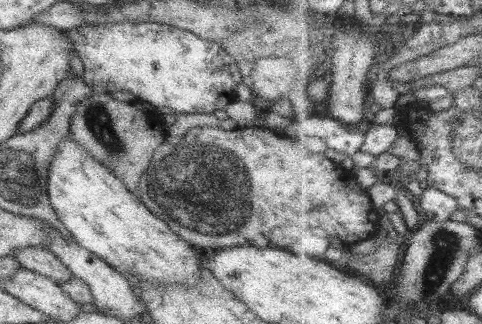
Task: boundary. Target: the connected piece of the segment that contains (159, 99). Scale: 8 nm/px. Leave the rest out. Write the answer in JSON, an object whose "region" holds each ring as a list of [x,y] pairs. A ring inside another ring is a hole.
{"region":[[[124,21],[93,27],[82,25],[67,31],[67,34],[83,62],[83,81],[92,90],[110,93],[128,90],[136,100],[144,100],[158,108],[171,108],[180,114],[213,113],[214,110],[224,110],[226,105],[237,100],[235,88],[242,84],[243,76],[236,60],[221,44],[204,40],[189,30],[161,22]]]}

